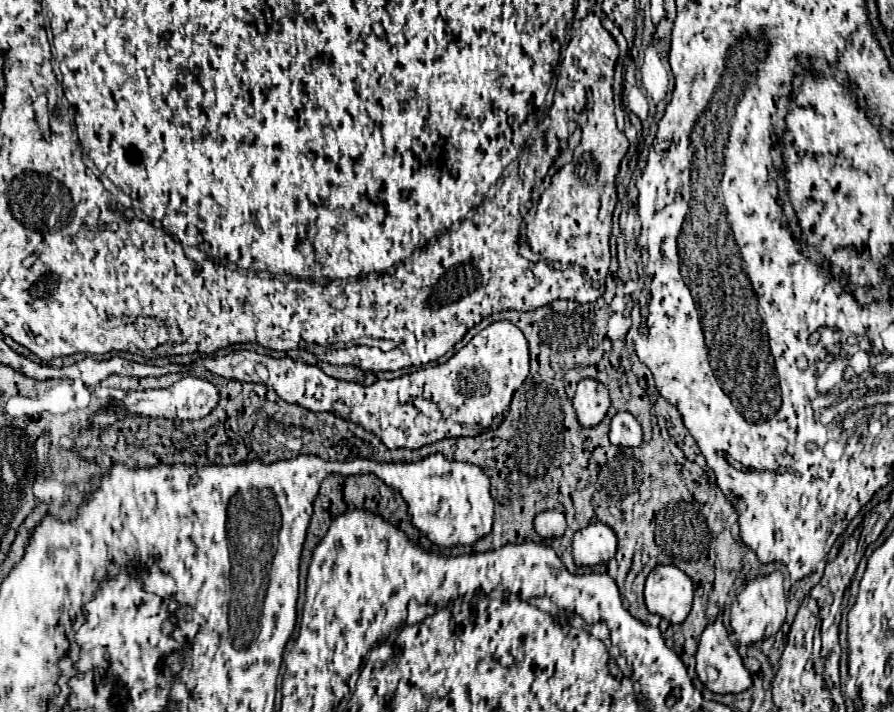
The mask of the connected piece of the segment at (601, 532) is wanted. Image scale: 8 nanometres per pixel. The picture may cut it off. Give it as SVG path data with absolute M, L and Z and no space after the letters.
M603 523L589 525L575 533L573 539L573 559L577 565L599 565L615 557L617 537L613 529Z

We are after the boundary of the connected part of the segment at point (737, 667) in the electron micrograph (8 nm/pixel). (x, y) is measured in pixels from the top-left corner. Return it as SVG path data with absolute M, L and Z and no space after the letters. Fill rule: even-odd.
M720 620L704 629L695 660L699 679L713 693L741 693L751 687L751 675L743 667L737 647L729 641L729 633ZM707 667L715 667L719 673L713 683L707 679Z

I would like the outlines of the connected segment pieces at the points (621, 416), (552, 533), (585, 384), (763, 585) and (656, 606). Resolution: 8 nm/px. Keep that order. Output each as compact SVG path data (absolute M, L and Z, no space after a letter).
M617 413L611 419L609 441L617 447L639 447L643 441L639 421L631 413Z
M543 511L535 517L535 531L543 537L543 539L555 539L561 537L563 531L567 529L565 525L565 515L561 515L561 511Z
M595 379L579 381L573 397L573 409L577 413L577 421L581 427L589 429L599 425L607 415L609 405L611 405L609 391L601 381Z
M773 571L771 575L757 577L745 585L737 601L731 605L731 629L739 643L755 643L769 635L775 635L786 617L786 596L783 593L783 573Z
M675 565L655 567L645 583L645 603L651 613L661 615L669 623L683 623L693 605L691 579Z

